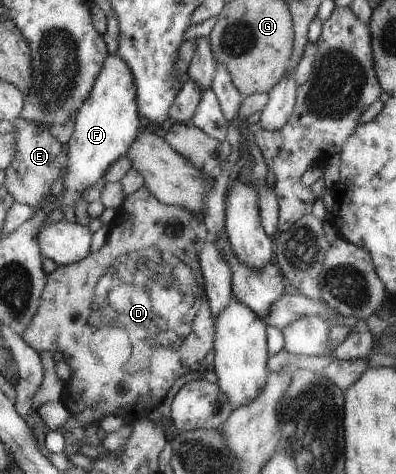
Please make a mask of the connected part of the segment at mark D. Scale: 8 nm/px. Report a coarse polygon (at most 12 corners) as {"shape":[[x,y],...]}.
{"shape":[[141,185],[47,268],[24,337],[70,367],[67,458],[214,344],[204,214]]}

